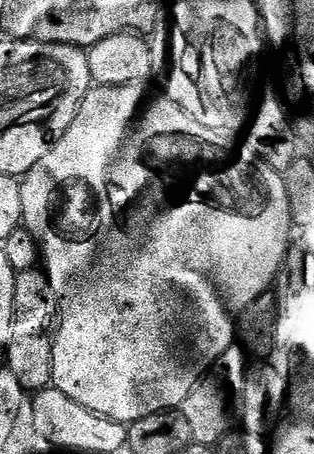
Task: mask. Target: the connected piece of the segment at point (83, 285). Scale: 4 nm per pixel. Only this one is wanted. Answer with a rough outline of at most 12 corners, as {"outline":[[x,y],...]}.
{"outline":[[145,83],[20,180],[53,387],[181,409],[271,291],[283,173]]}

